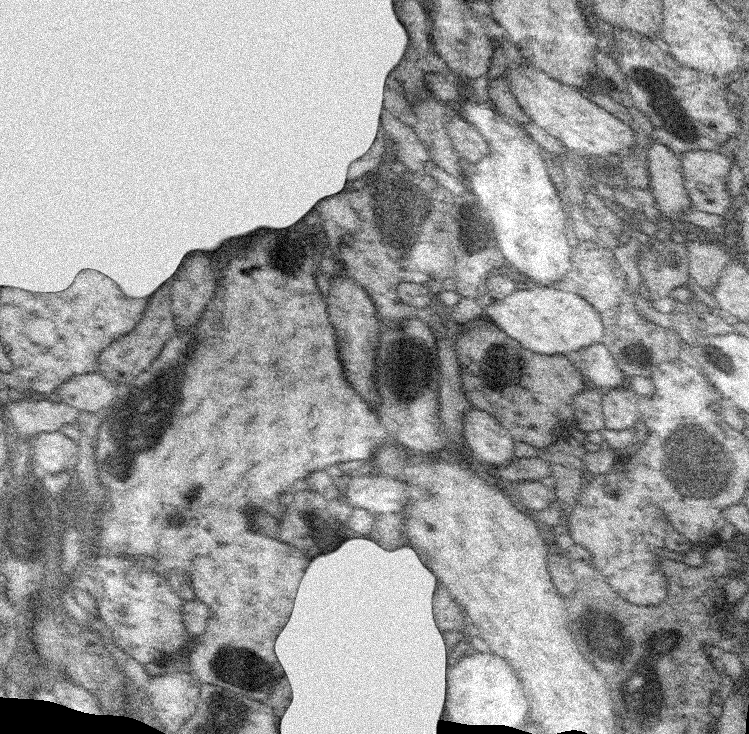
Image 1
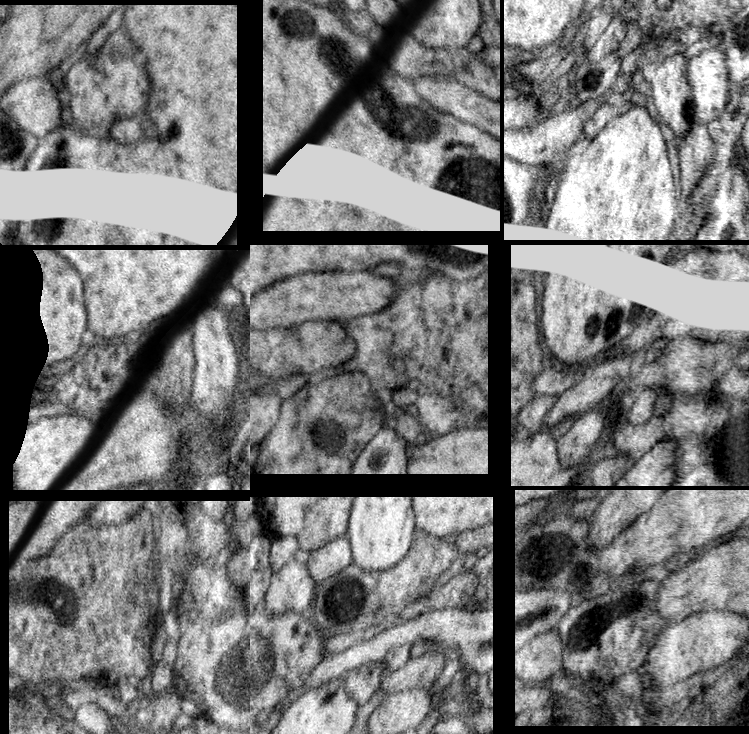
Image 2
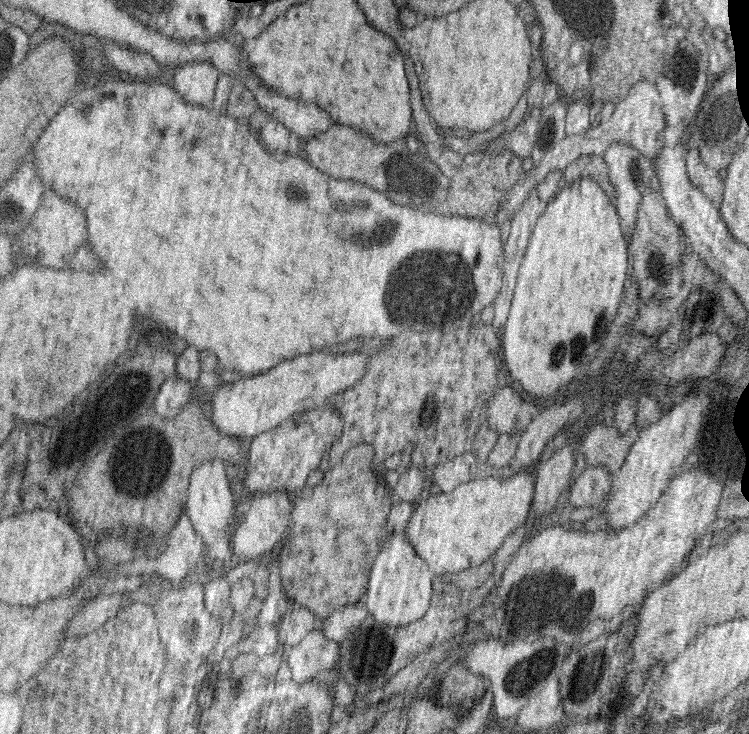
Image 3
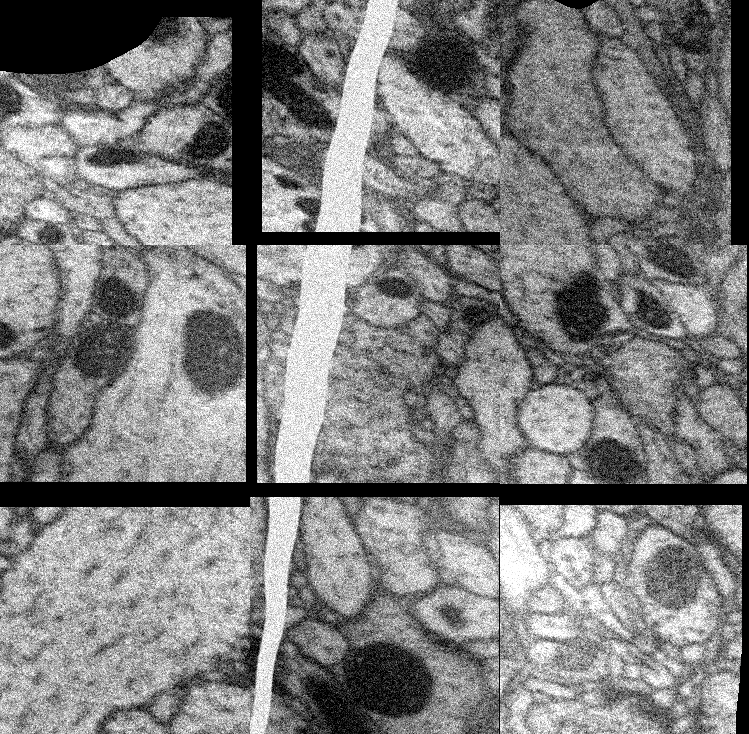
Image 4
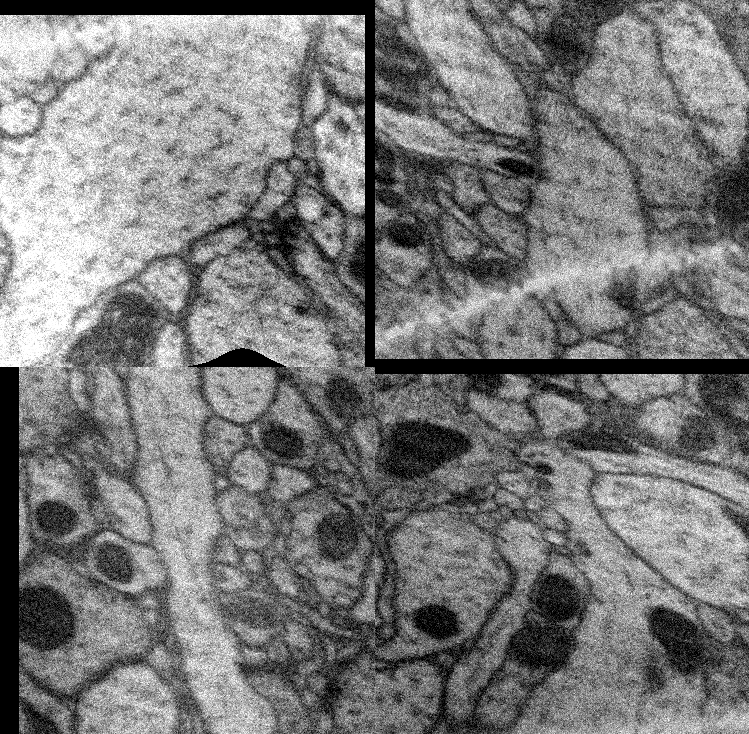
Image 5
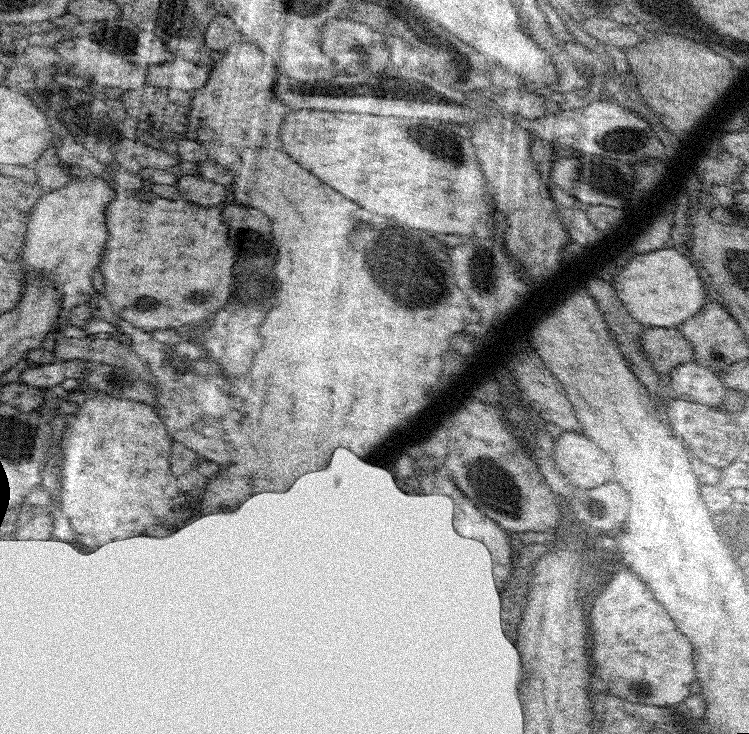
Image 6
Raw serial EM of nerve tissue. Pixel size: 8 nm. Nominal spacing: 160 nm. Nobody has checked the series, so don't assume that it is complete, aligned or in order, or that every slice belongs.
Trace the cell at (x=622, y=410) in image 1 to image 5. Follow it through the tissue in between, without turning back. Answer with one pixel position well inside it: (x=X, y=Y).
(x=288, y=483)

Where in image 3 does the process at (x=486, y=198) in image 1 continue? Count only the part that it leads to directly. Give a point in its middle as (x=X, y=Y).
(x=454, y=531)

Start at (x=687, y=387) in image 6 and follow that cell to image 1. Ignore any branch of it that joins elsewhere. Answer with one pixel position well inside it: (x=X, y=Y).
(x=597, y=362)

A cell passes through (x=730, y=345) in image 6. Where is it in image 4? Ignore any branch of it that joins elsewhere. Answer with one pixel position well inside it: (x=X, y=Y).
(x=615, y=456)

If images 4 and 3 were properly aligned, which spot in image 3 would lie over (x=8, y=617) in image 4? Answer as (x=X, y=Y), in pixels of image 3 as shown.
(x=166, y=115)

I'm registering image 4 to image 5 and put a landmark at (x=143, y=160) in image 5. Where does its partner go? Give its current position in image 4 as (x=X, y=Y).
(x=106, y=613)

